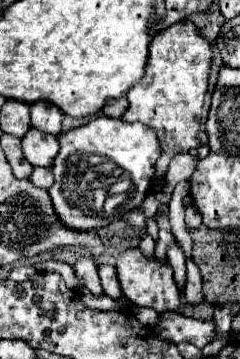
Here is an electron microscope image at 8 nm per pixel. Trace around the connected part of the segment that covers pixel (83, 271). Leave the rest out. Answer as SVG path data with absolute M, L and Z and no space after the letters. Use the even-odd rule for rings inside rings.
M93 257L77 259L73 269L75 269L75 277L81 281L83 287L87 287L93 295L103 295L103 289L99 285L99 277L97 277L97 265L95 265Z

